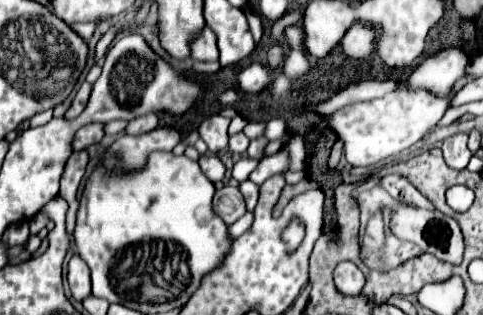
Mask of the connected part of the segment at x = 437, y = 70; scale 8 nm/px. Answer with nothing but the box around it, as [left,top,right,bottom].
[409,48,467,96]

